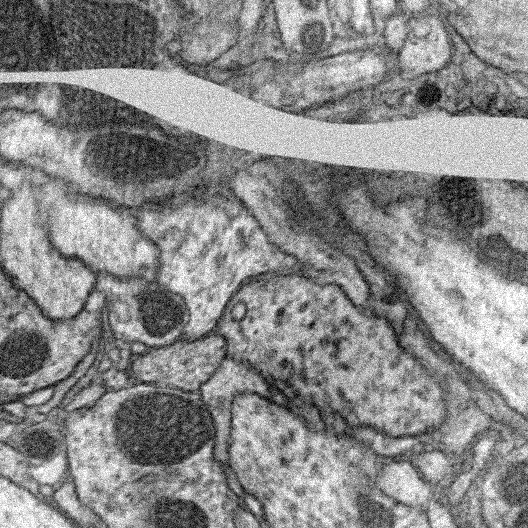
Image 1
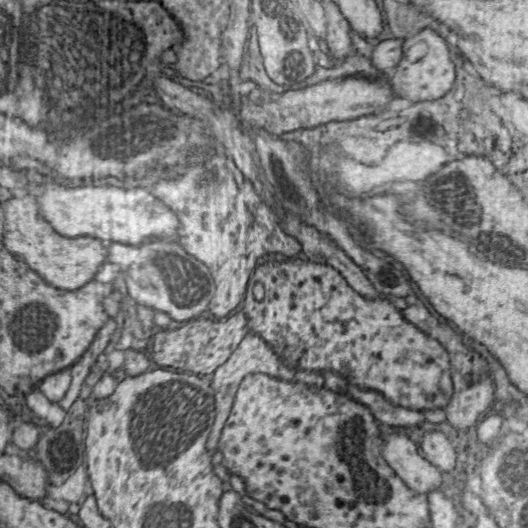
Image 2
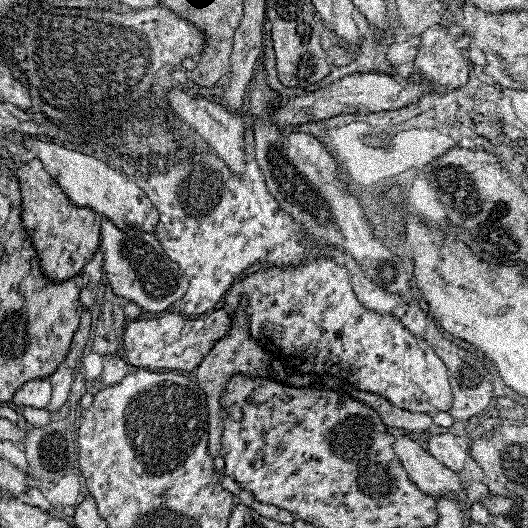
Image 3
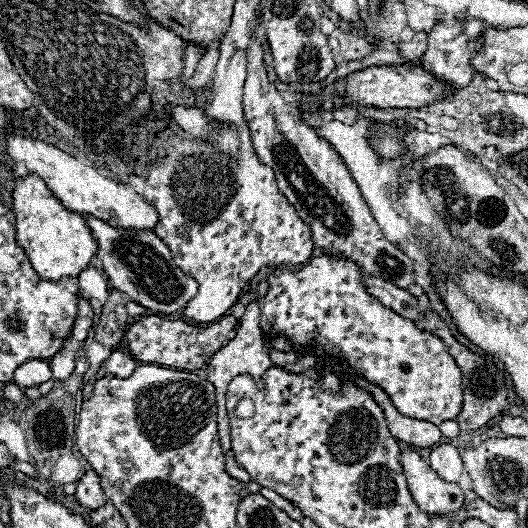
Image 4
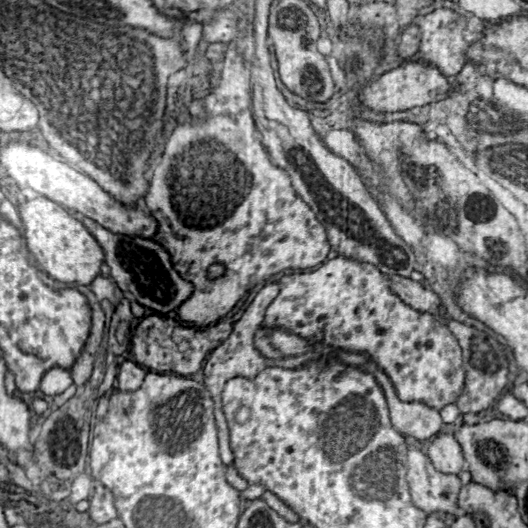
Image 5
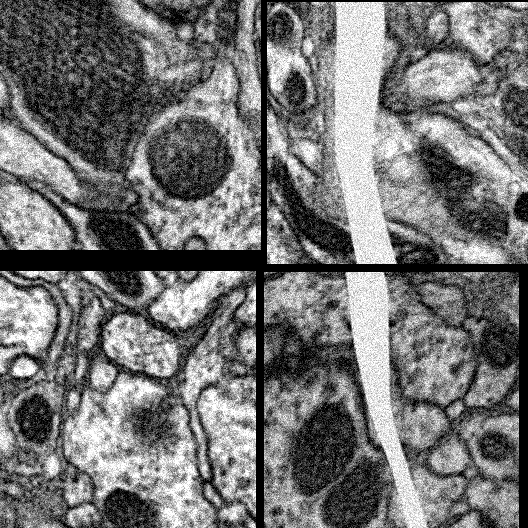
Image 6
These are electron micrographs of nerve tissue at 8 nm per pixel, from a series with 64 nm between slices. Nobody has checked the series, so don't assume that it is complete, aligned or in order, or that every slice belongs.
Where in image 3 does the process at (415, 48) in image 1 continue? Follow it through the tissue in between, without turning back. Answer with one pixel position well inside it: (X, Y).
(446, 67)

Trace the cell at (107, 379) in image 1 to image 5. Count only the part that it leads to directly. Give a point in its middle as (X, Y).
(129, 377)

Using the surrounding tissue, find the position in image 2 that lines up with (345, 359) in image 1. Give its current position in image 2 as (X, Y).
(353, 337)

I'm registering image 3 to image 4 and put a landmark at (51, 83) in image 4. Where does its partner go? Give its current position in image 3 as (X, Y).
(46, 87)

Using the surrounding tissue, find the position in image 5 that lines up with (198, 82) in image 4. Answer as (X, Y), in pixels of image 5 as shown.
(207, 70)

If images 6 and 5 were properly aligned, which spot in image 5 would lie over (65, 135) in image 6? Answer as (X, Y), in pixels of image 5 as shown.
(93, 154)

